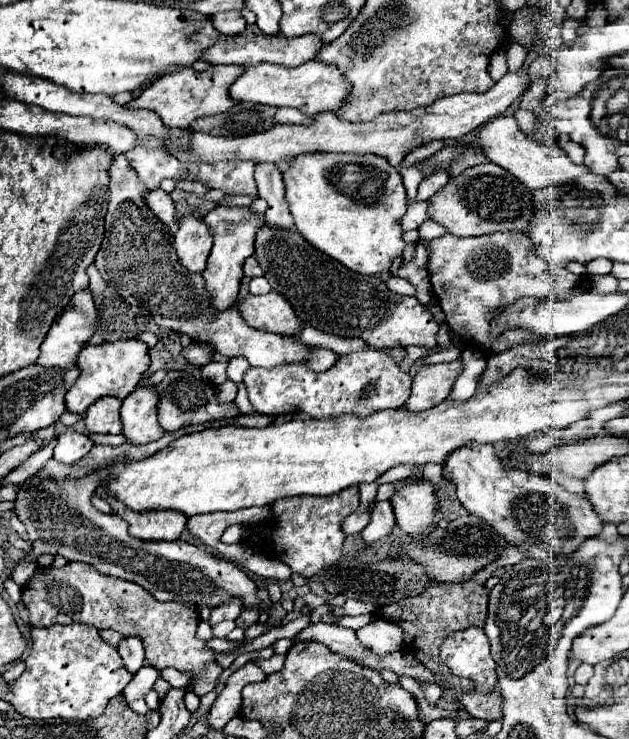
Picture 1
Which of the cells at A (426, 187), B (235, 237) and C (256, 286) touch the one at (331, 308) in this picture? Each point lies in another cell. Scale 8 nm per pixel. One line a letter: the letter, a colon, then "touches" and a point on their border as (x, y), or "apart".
A: apart
B: touches (254, 238)
C: touches (267, 281)

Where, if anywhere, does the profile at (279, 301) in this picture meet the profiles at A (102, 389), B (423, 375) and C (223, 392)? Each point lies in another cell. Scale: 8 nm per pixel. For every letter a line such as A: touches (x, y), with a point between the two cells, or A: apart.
A: apart
B: apart
C: apart

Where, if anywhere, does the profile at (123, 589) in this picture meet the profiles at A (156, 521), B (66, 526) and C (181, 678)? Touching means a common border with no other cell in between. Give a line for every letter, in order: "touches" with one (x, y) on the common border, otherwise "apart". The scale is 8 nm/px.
A: apart
B: touches (133, 582)
C: touches (180, 670)

